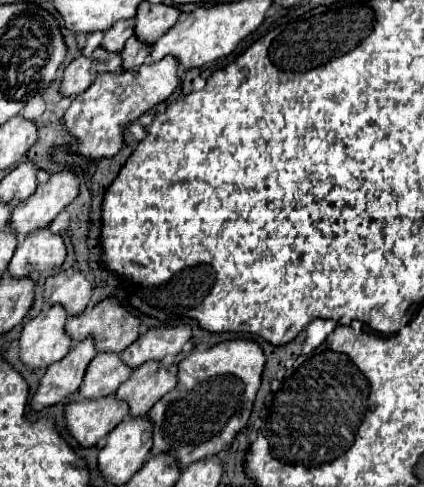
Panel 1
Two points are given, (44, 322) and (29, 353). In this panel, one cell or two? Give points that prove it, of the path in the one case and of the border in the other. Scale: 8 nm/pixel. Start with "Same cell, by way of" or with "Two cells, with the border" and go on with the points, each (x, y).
Same cell, by way of (41, 344)

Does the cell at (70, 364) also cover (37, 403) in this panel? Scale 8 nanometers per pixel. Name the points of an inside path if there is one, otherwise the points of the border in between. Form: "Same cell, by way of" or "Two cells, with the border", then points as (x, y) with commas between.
Same cell, by way of (55, 397)

